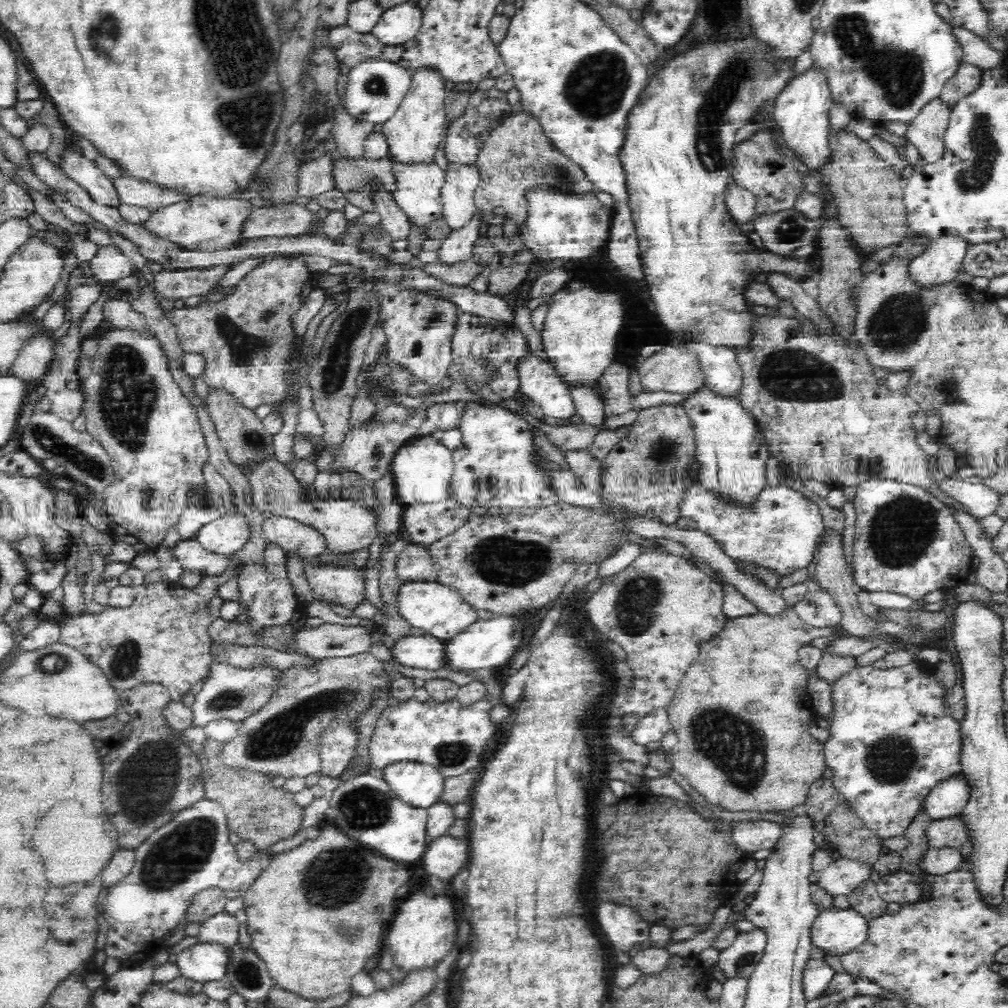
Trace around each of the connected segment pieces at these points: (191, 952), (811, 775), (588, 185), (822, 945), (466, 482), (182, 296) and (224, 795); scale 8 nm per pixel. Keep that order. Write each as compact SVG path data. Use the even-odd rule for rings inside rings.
M196 943L180 953L176 960L180 977L204 984L222 980L228 968L224 946L220 944Z
M788 606L777 615L767 615L764 612L754 614L754 616L742 616L742 618L729 619L726 622L722 632L718 636L714 636L712 640L707 640L701 644L698 658L694 664L684 673L680 681L679 688L674 699L666 708L671 729L678 737L678 742L672 749L670 760L672 768L679 774L686 777L686 780L694 787L710 805L720 805L722 808L730 812L742 812L742 810L758 810L758 812L781 812L782 810L794 810L798 806L804 804L810 785L818 778L822 777L823 771L827 768L824 763L824 755L822 755L822 743L810 737L808 733L808 724L812 722L812 708L809 702L808 694L806 694L806 684L808 674L805 673L804 667L800 664L798 649L804 643L810 643L817 637L825 636L834 639L837 635L836 628L814 628L808 626L798 616L795 607ZM760 756L760 768L752 766L754 758Z
M524 108L520 112L511 113L492 131L478 154L477 167L481 179L475 188L475 207L487 217L493 214L494 209L501 207L506 212L505 217L518 228L525 228L529 222L528 194L532 190L559 190L563 194L578 196L598 194L594 183L586 177L586 171L550 141L538 117Z
M850 906L846 910L828 908L819 912L811 926L811 943L817 956L844 956L862 944L867 937L867 922L859 912Z
M475 398L460 418L461 439L453 448L450 498L464 508L546 508L556 504L557 490L542 465L536 430L522 416L504 407L483 406Z
M220 264L209 269L190 268L190 270L164 269L154 276L154 292L160 296L160 300L168 300L170 304L178 300L188 300L192 296L211 293L215 284L228 272L229 266Z
M206 739L202 744L202 754L198 754L202 764L202 777L204 777L204 798L220 803L227 816L229 831L236 833L240 840L252 842L258 849L268 849L280 840L288 840L296 835L302 827L304 809L300 808L293 799L293 794L283 787L275 787L270 778L263 774L238 773L220 763L220 752L224 744L212 739Z

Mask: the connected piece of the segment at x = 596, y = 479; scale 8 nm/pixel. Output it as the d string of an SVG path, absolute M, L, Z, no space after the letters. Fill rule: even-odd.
M589 446L586 450L563 452L563 456L569 471L575 474L580 482L580 490L590 490L598 496L598 490L602 488L601 459L591 453Z

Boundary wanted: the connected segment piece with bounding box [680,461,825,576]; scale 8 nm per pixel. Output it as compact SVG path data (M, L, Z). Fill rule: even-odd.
M695 461L690 469L692 469L692 481L695 484L682 500L680 516L694 520L697 529L716 539L720 548L732 560L762 563L782 576L788 576L795 570L810 564L814 558L813 552L818 548L825 529L822 515L815 502L788 486L767 485L758 496L758 500L754 502L754 508L750 510L735 508L696 485L697 464Z

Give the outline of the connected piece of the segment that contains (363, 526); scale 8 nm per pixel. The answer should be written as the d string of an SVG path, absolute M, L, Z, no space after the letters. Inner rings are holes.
M274 456L258 464L254 470L243 470L251 482L252 504L260 512L272 512L276 516L290 517L306 525L314 527L326 537L328 552L354 553L369 544L377 535L377 514L366 503L341 498L322 500L313 490L313 486L305 488L300 480L294 476L292 470L282 466Z

